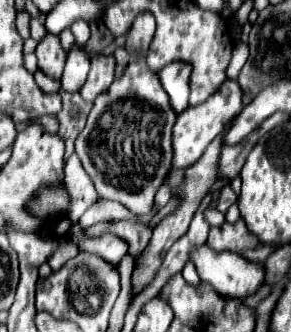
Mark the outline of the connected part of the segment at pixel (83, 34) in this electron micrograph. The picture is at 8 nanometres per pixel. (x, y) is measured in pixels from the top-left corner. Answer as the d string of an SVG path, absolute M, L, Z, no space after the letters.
M75 21L75 23L71 25L71 31L73 31L73 35L75 35L75 41L77 41L79 45L85 45L85 41L89 39L89 23L87 23L87 21Z

